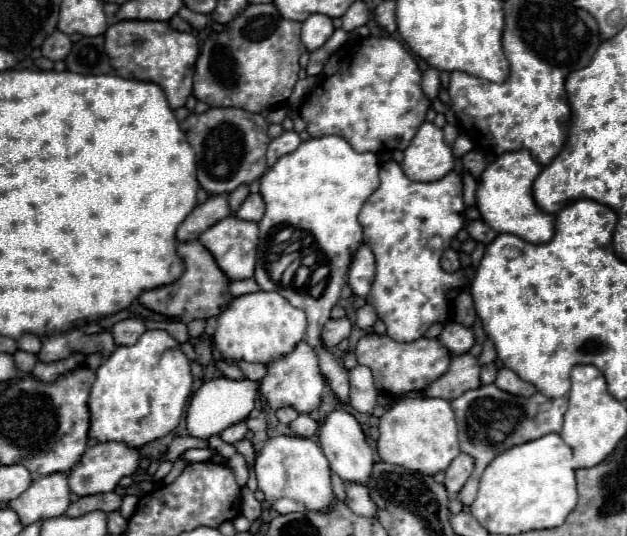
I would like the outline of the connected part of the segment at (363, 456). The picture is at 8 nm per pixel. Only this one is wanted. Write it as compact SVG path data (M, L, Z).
M335 409L325 417L325 421L319 429L319 443L331 465L331 471L337 473L343 481L365 483L369 479L369 469L373 467L373 451L365 441L361 425L349 411Z

